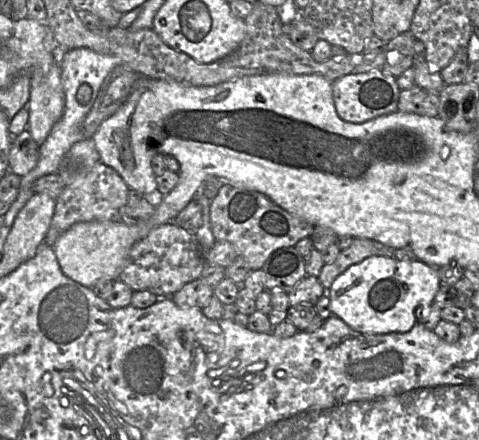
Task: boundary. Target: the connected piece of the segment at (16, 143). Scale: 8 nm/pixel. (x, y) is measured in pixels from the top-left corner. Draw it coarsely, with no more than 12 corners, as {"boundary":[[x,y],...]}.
{"boundary":[[26,128],[13,137],[9,171],[24,177],[40,147]]}

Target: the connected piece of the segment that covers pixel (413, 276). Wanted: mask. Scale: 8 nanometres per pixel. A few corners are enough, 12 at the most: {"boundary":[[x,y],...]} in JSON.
{"boundary":[[373,256],[326,295],[359,333],[410,331],[434,303],[437,267]]}

